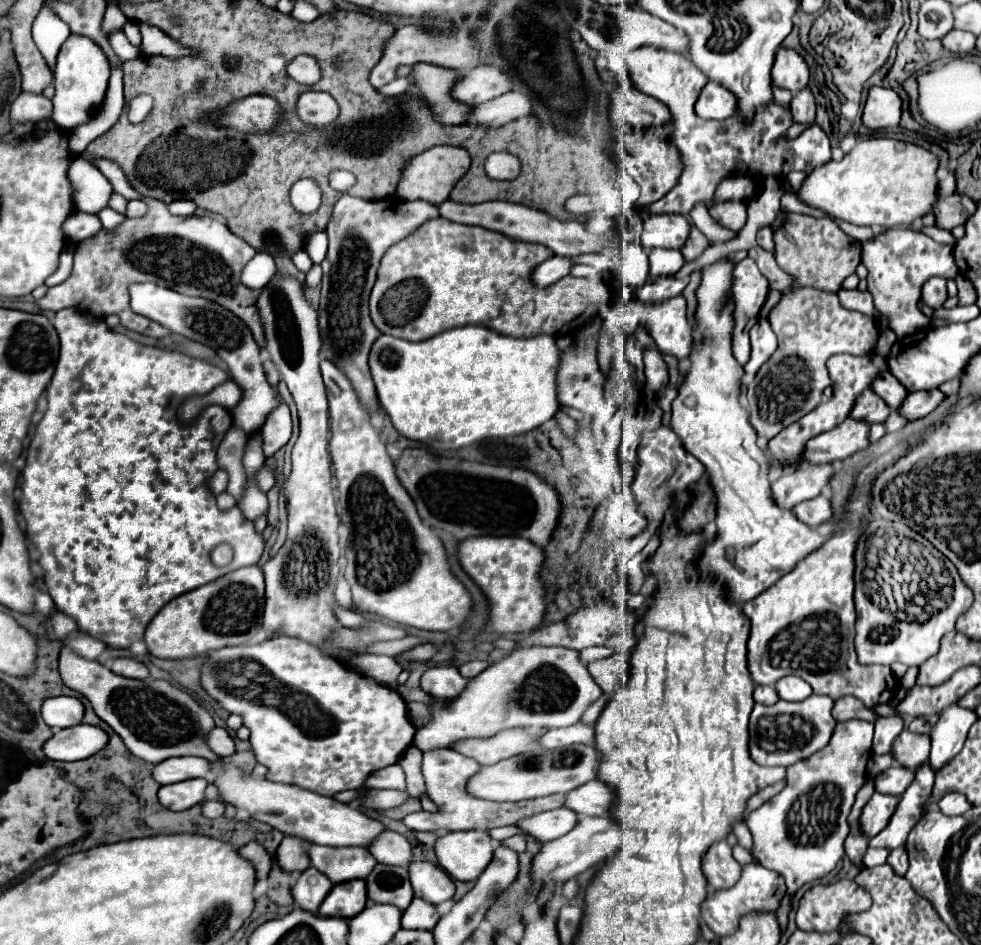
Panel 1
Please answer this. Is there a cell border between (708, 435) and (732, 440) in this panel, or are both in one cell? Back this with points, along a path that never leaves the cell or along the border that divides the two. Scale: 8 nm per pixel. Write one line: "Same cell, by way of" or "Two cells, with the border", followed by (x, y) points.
Same cell, by way of (716, 430)

